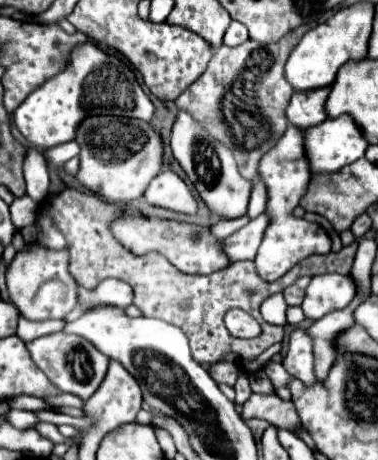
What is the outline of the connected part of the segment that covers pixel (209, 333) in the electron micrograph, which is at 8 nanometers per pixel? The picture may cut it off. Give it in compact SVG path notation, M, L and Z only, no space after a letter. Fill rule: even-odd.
M67 187L59 195L51 195L45 201L45 205L55 225L61 229L61 233L67 239L67 245L71 251L71 275L77 279L81 287L97 287L107 277L115 277L115 279L129 283L135 291L133 303L143 311L143 315L157 317L171 325L181 327L185 335L189 337L193 359L199 363L207 363L207 365L217 363L221 355L227 351L235 351L241 357L255 357L263 353L267 347L271 347L273 343L279 343L283 339L283 327L265 323L265 319L259 313L259 305L263 303L263 299L267 299L273 293L283 291L285 287L293 285L303 275L339 273L339 275L351 277L351 267L353 267L355 251L359 245L357 241L353 241L349 247L343 247L339 252L331 251L327 255L311 255L303 263L295 265L287 275L283 275L275 283L267 283L259 279L259 275L255 273L253 261L239 261L211 275L187 275L175 269L159 253L133 255L111 235L111 223L115 219L124 215L143 217L143 213L131 205L107 203L75 187ZM233 307L245 309L259 321L261 335L257 339L237 339L227 331L223 319L225 319L225 313Z

